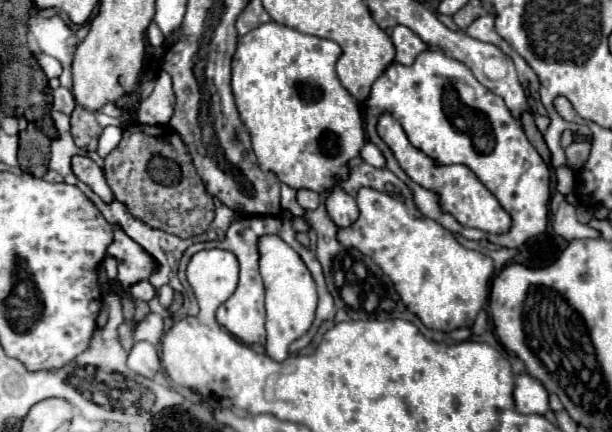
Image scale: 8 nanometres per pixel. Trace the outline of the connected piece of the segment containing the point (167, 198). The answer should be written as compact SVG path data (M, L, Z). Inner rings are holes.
M130 124L116 150L106 156L104 172L114 198L126 204L132 216L152 228L160 228L180 238L206 232L214 220L214 200L206 192L190 152L178 132L170 126Z

